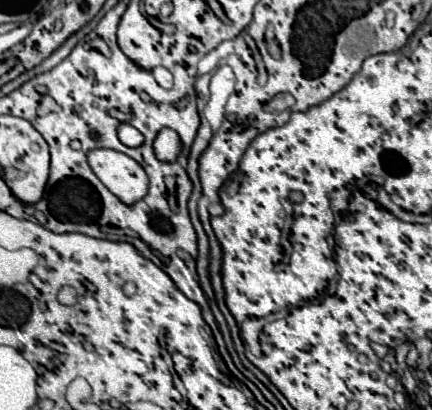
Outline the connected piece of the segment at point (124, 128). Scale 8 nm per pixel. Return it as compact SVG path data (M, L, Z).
M120 124L118 126L118 138L120 138L122 144L126 144L130 148L136 148L136 146L144 144L144 136L132 124Z

